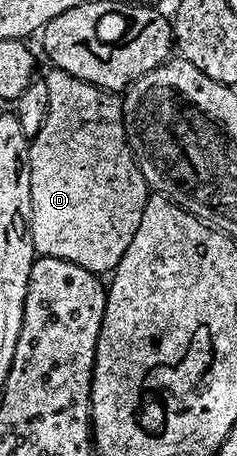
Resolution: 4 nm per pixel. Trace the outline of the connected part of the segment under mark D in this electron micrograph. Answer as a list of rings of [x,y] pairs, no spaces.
[[[52,68],[50,72],[45,77],[49,89],[48,111],[37,135],[29,141],[33,247],[38,256],[65,259],[77,263],[77,267],[85,267],[90,273],[107,275],[115,270],[119,260],[103,257],[103,249],[89,249],[87,243],[75,241],[73,223],[111,223],[111,217],[133,217],[133,189],[149,189],[149,186],[127,143],[120,98],[114,92],[99,89],[60,69]]]

